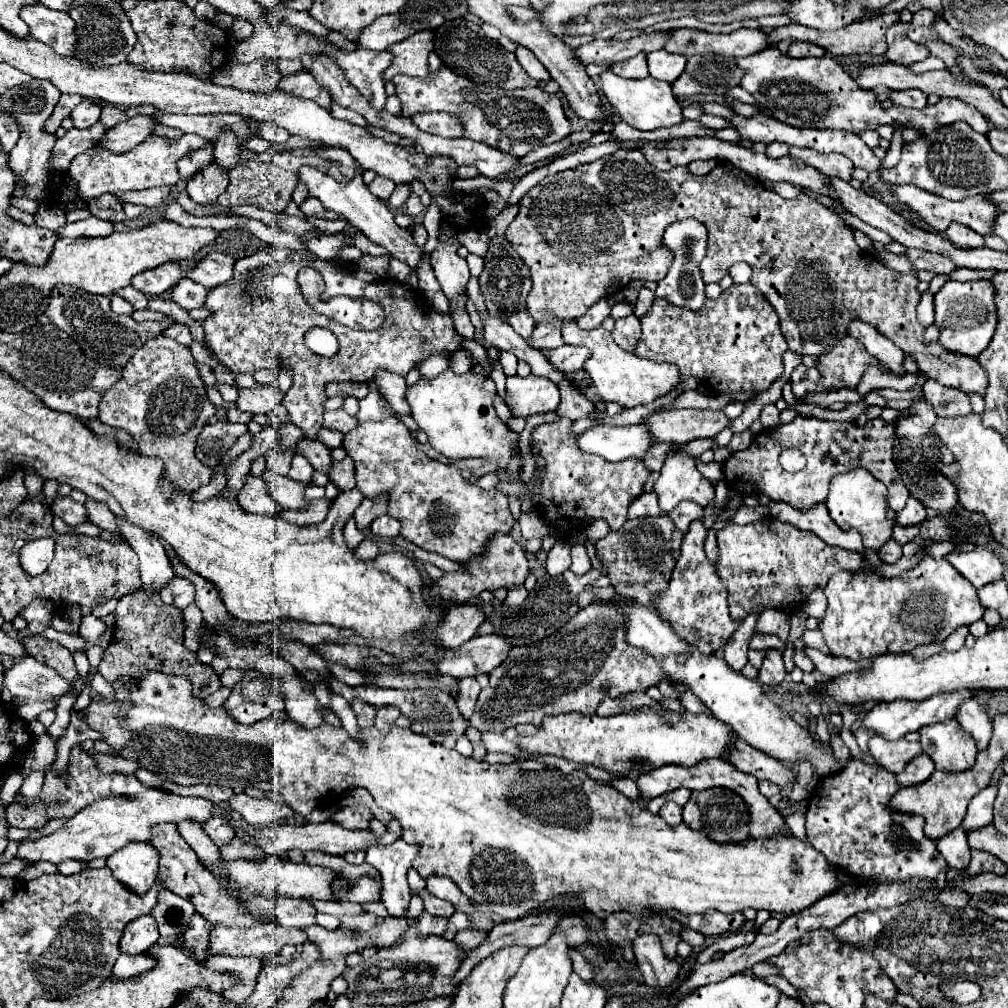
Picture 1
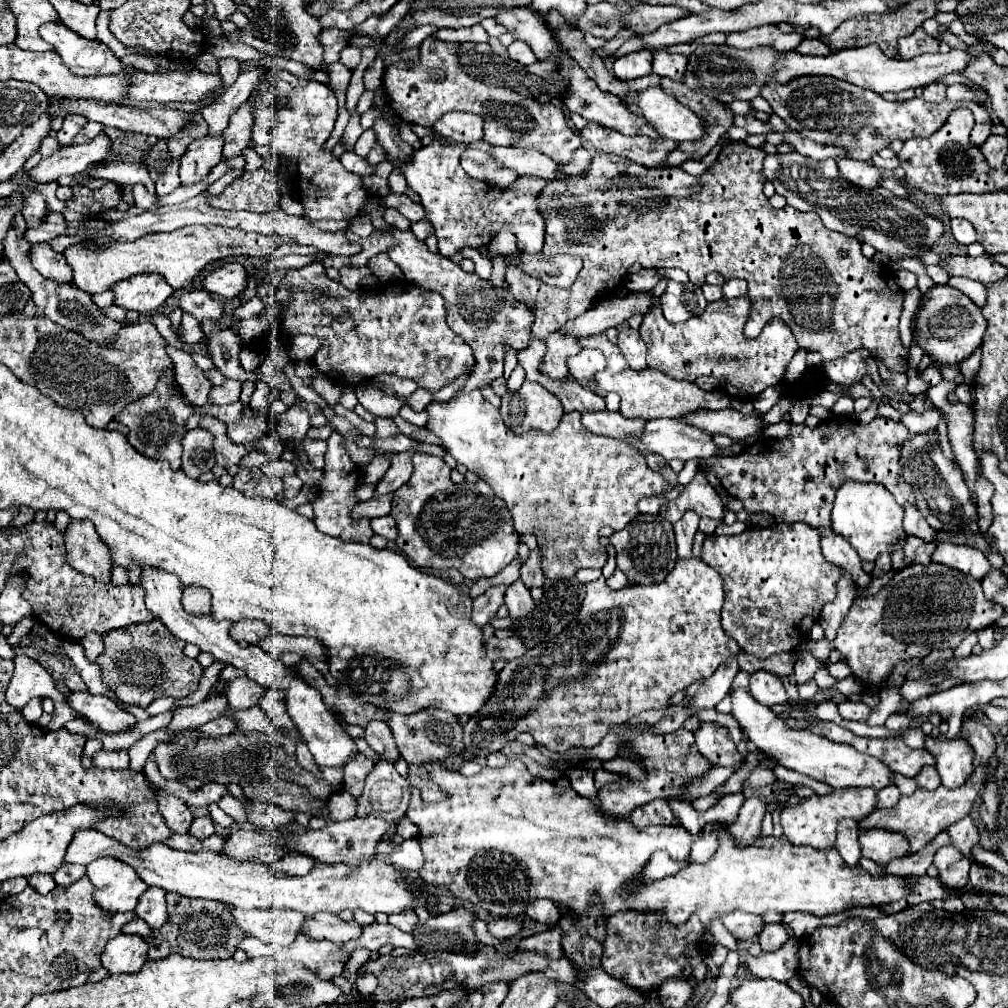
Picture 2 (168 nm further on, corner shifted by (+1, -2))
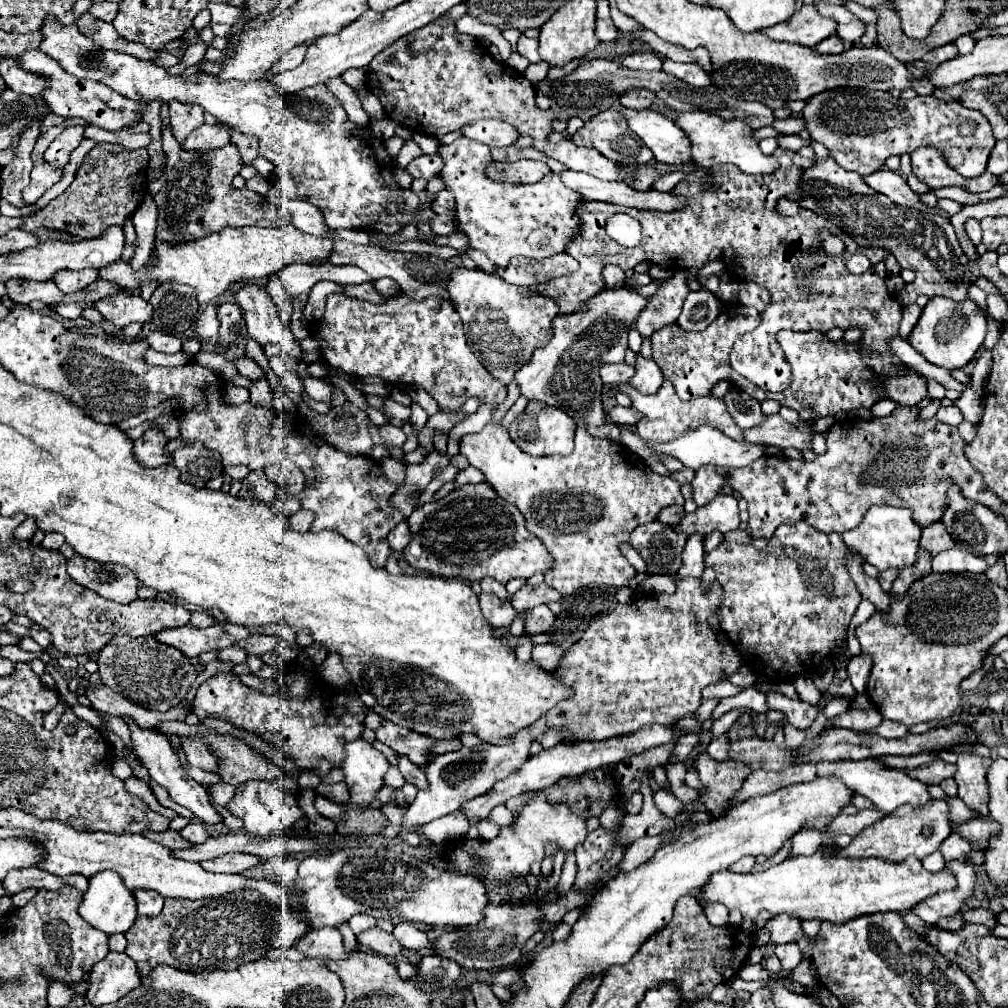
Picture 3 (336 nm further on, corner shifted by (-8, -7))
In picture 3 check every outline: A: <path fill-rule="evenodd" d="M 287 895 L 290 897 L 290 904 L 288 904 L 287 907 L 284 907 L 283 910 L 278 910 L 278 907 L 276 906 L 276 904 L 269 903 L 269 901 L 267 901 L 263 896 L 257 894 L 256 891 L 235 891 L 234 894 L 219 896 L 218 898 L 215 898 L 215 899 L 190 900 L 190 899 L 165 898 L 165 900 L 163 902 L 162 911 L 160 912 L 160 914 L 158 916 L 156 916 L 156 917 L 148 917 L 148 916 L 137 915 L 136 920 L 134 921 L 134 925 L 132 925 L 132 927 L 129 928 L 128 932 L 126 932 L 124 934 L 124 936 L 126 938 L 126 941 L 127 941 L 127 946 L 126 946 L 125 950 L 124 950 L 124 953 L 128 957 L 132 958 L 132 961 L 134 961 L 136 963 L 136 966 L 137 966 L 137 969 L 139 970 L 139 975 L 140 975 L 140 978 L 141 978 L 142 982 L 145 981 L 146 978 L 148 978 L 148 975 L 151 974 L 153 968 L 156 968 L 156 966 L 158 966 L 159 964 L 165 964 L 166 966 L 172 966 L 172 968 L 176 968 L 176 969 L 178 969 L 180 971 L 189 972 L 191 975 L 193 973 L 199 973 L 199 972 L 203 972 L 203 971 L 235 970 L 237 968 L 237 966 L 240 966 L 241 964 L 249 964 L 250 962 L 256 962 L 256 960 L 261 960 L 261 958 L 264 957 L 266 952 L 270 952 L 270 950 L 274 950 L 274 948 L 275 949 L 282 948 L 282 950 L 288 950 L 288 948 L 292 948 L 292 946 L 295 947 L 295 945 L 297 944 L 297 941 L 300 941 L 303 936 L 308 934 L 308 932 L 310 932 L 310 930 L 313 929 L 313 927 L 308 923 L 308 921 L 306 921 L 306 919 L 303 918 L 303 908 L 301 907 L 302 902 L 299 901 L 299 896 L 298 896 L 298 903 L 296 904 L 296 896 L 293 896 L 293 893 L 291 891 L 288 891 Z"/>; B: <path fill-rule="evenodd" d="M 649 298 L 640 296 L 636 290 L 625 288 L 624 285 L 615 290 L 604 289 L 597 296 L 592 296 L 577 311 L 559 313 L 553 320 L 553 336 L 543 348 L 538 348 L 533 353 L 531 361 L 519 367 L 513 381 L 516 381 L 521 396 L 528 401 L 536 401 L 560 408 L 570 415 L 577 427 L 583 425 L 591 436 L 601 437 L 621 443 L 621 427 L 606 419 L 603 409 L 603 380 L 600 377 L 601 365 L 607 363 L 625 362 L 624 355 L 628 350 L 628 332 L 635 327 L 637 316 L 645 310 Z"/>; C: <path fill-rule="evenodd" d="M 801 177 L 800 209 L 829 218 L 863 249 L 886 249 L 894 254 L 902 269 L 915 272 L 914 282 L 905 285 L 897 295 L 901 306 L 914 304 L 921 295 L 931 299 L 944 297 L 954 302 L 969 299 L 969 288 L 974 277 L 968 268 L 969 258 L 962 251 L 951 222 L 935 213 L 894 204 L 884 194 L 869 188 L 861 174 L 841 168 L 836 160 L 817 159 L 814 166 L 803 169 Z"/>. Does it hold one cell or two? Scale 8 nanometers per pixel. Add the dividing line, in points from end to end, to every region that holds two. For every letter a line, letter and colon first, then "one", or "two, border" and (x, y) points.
A: one
B: one
C: one

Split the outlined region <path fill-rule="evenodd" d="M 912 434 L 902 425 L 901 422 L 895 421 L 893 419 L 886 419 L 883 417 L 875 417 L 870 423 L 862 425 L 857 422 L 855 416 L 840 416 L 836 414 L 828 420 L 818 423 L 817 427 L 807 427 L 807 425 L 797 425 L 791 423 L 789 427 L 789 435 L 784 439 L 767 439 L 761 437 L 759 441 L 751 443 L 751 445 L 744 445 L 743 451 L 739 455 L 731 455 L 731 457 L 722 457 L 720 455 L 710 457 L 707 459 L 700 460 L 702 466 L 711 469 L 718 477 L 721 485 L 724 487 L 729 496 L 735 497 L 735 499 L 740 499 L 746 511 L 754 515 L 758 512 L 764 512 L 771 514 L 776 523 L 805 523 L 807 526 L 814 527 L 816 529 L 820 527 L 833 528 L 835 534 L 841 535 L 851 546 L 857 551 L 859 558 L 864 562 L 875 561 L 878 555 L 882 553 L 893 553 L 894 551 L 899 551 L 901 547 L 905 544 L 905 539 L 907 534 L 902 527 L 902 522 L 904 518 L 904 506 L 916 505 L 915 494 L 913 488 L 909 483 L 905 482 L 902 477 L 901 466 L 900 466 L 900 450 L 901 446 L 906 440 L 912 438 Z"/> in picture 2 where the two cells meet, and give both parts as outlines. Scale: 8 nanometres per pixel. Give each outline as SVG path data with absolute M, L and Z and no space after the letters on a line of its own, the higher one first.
M836 414L813 428L791 423L789 435L784 439L761 437L751 445L745 444L739 455L718 455L700 460L700 464L711 469L723 485L724 491L729 496L740 499L745 510L751 515L764 512L771 514L776 523L798 522L818 529L831 526L831 510L836 492L841 484L848 480L883 484L898 505L916 505L913 488L903 479L900 466L901 446L912 436L905 425L890 418L877 416L870 423L862 425L857 422L855 416Z
M848 480L836 492L831 510L831 528L857 551L864 562L875 561L882 553L899 551L907 534L902 527L904 506L898 505L883 484Z

